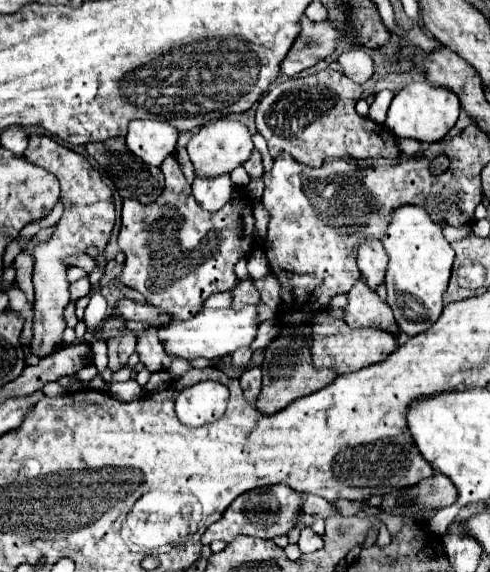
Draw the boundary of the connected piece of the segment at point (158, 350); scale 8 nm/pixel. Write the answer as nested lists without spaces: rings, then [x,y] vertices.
[[[151,327],[147,331],[143,331],[137,339],[137,355],[151,373],[167,371],[171,365],[169,355],[163,355],[163,345],[159,343],[159,339],[155,339],[155,335],[151,335]]]

